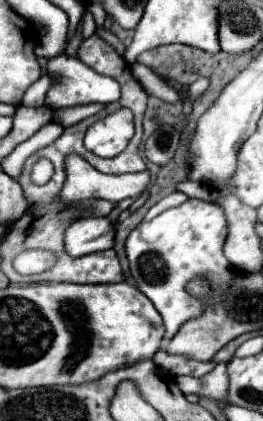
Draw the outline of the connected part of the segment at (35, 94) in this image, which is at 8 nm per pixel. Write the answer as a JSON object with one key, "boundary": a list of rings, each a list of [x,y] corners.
{"boundary":[[[47,74],[41,76],[35,84],[29,86],[29,90],[25,92],[21,104],[23,106],[43,106],[45,104],[45,94],[55,84],[55,80],[57,80],[55,76],[51,76],[51,78],[47,78]]]}

